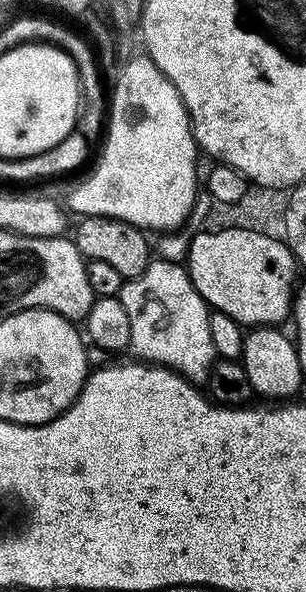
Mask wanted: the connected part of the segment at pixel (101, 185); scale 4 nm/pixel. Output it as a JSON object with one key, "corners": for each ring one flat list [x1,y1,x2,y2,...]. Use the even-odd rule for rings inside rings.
{"corners":[[145,53,133,56,128,63,126,60,113,82,115,88,109,91,109,118,105,123,99,164,84,183,72,189,71,207,79,217,104,215,110,219,123,219,148,232,171,231,190,217,195,207,195,186,201,183,201,179,195,176,197,148,195,135,191,132,191,118,173,81,169,81,169,77,165,77]]}

